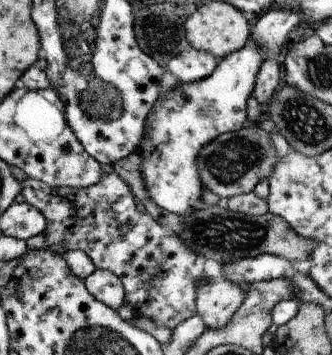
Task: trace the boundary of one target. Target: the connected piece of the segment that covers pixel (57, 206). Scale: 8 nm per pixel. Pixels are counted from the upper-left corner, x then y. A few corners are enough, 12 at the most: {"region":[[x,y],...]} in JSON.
{"region":[[115,172],[83,189],[27,178],[46,245],[117,275],[135,316],[197,314],[206,259]]}

